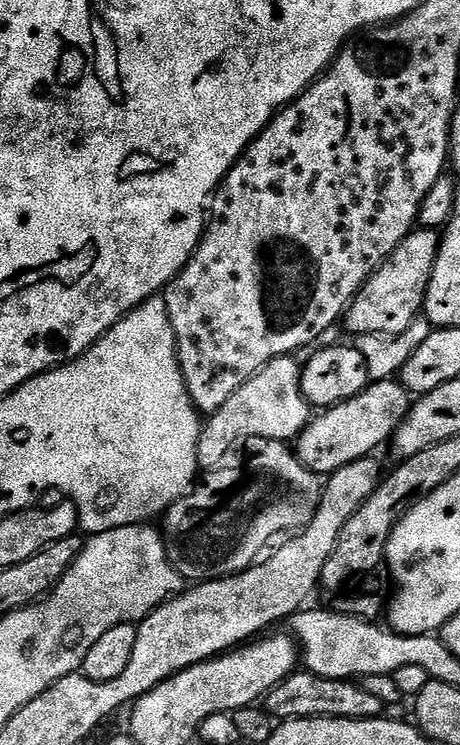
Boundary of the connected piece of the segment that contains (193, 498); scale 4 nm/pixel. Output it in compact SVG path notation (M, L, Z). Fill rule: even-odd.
M247 450L248 472L240 468L232 468L228 473L224 470L212 470L208 476L193 487L188 495L168 509L170 520L162 520L162 535L164 548L168 552L168 561L181 577L188 582L203 582L205 580L220 580L223 576L237 576L239 572L245 572L247 566L234 566L234 558L238 556L242 544L250 540L250 532L256 526L256 522L264 522L264 514L272 510L274 506L280 506L282 502L292 502L294 496L298 496L298 490L292 486L292 480L286 476L280 476L270 464L260 464L260 456L255 450Z

